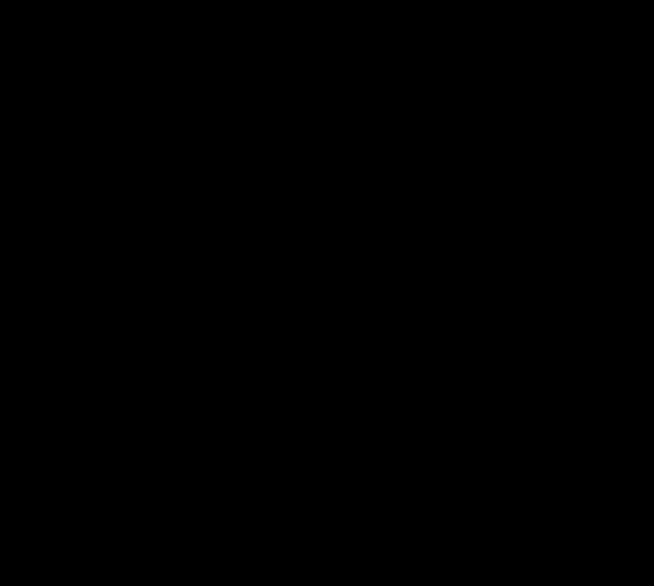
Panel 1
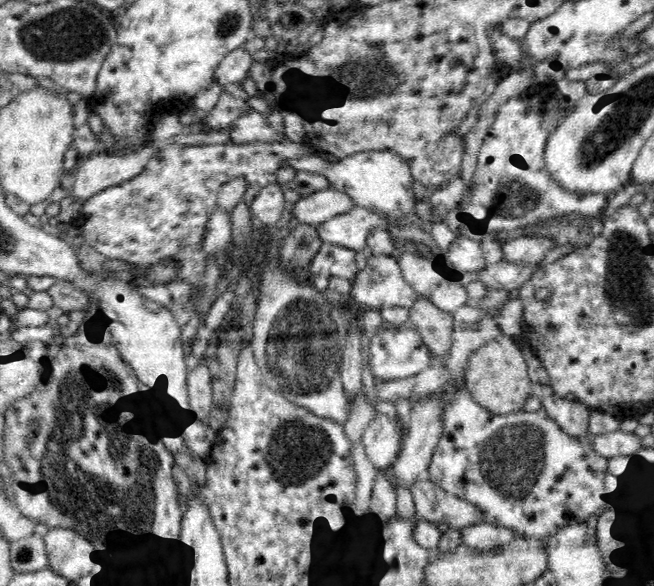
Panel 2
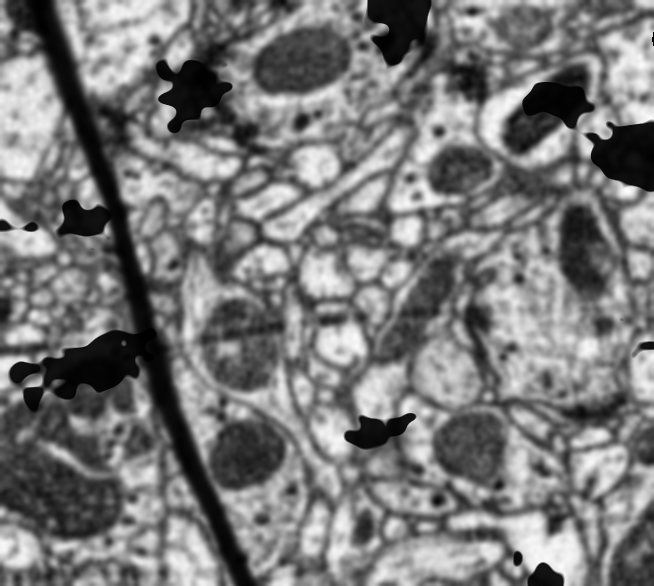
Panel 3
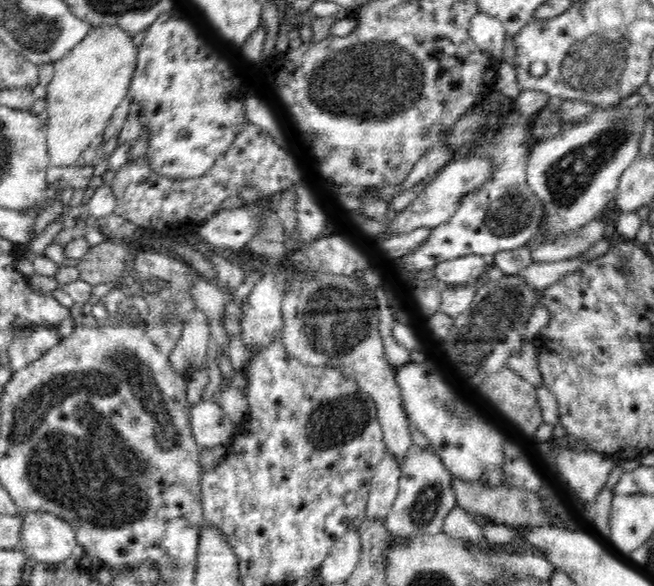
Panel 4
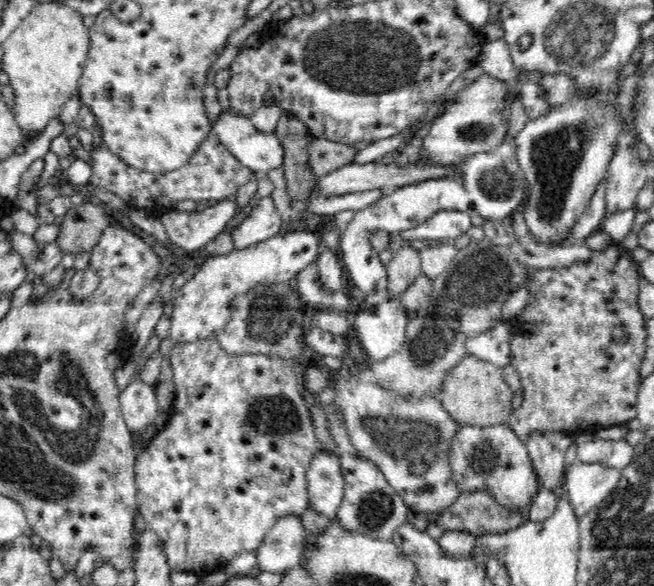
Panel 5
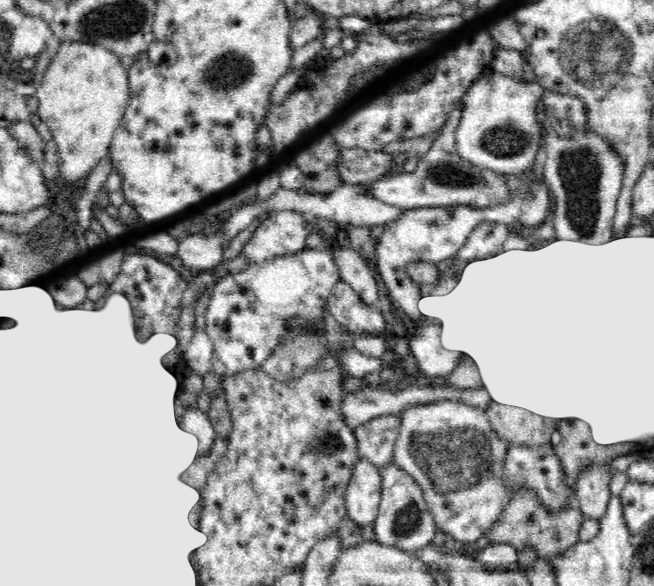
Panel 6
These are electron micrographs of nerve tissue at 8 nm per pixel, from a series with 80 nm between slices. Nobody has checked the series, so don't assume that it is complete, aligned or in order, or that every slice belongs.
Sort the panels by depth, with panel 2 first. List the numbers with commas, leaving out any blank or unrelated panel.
2, 3, 4, 5, 6

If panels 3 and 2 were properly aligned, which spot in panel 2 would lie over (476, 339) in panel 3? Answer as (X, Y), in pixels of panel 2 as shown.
(533, 356)

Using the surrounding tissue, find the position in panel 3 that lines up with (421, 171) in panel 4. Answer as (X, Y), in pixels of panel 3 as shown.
(365, 133)

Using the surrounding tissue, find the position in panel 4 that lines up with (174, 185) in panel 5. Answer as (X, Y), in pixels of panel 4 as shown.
(212, 195)

